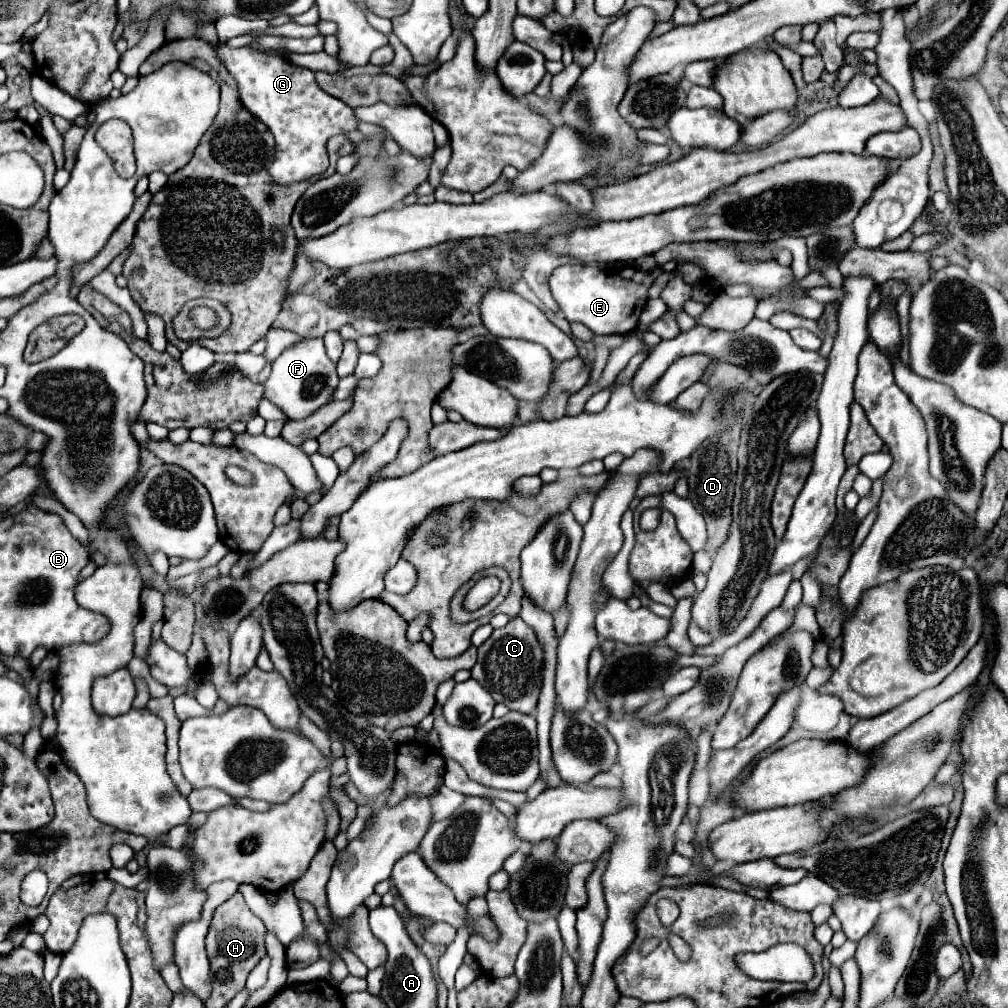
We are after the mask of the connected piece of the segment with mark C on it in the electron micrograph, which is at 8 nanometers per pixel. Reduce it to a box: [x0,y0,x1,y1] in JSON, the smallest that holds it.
[471,616,545,714]

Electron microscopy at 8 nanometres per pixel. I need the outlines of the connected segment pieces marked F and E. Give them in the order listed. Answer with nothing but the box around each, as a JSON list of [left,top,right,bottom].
[[263,340,339,420],[549,264,661,334]]

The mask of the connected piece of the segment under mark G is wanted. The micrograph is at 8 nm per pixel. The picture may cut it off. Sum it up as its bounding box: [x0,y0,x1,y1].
[217,42,359,184]

